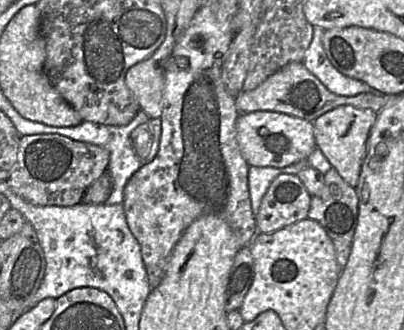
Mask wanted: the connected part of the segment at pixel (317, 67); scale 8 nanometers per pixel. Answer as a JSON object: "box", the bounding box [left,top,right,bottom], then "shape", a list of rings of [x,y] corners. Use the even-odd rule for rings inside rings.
{"box":[302,26,384,97],"shape":[[[313,26],[313,38],[302,61],[305,68],[319,79],[330,92],[336,95],[348,97],[361,93],[384,95],[365,82],[343,75],[333,66],[323,47],[324,32],[325,30],[319,26]]]}

